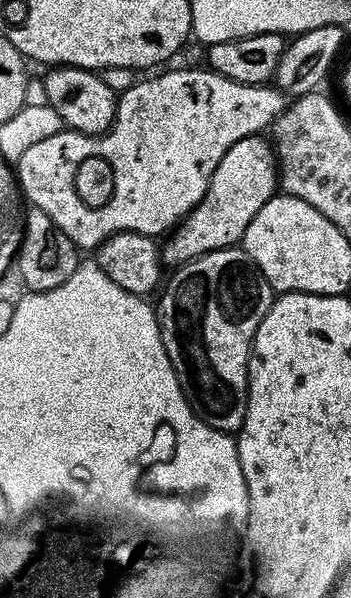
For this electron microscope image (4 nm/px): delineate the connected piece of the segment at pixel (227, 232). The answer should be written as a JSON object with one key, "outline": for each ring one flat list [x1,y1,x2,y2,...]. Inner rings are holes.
{"outline":[[264,136,238,140,214,168,202,200,162,242,162,258,175,268,215,250,236,246,243,239,250,220,274,197,278,190,278,167,271,141]]}

